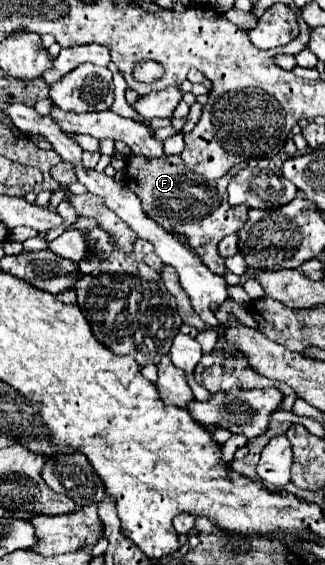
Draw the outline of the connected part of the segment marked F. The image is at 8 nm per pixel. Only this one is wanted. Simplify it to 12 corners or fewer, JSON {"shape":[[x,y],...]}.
{"shape":[[180,156],[126,160],[142,210],[184,234],[218,276],[218,242],[248,220],[226,186],[192,174]]}

